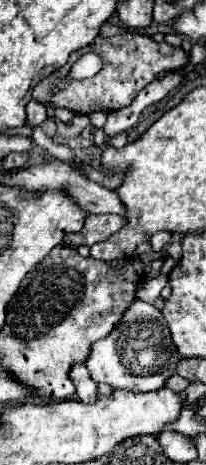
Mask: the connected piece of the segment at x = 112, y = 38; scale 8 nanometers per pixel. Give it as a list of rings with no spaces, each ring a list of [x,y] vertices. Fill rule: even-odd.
[[[105,22],[97,40],[91,46],[81,48],[79,52],[75,52],[69,62],[59,68],[57,72],[53,72],[51,76],[43,78],[37,88],[33,90],[33,100],[41,102],[41,104],[51,104],[53,108],[67,108],[75,114],[91,114],[91,112],[83,112],[83,110],[101,110],[101,112],[111,112],[111,110],[119,110],[125,108],[133,102],[133,98],[149,84],[153,82],[159,72],[163,70],[181,70],[187,64],[187,54],[181,48],[175,48],[167,42],[155,42],[151,36],[145,34],[137,34],[131,30],[123,30],[121,26],[115,26],[111,22]],[[87,52],[95,52],[97,56],[101,56],[103,60],[103,68],[87,80],[69,80],[63,84],[61,90],[57,88],[57,80],[59,78],[67,78],[71,66]]]

